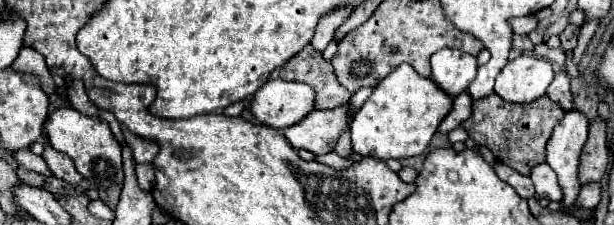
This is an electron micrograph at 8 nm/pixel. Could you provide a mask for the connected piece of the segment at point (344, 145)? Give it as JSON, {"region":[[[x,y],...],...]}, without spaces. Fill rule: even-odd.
{"region":[[[345,130],[343,132],[343,136],[337,140],[337,146],[335,146],[335,152],[339,154],[339,156],[343,156],[343,158],[347,158],[353,150],[351,150],[351,140],[349,140],[349,130]]]}

